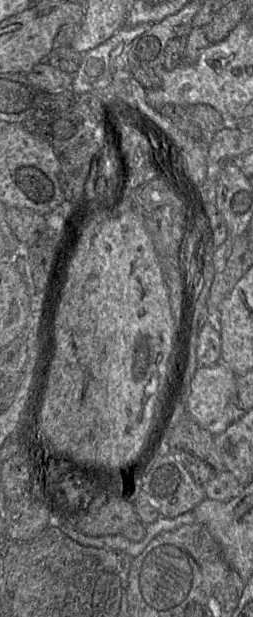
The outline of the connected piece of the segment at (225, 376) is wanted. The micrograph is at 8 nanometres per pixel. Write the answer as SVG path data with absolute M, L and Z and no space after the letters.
M223 362L199 365L191 380L190 394L186 401L187 414L212 435L224 432L230 424L226 407L234 393L235 380L235 374Z

